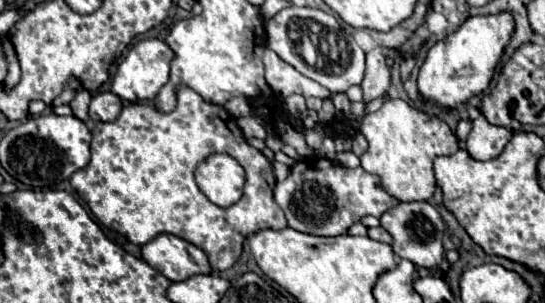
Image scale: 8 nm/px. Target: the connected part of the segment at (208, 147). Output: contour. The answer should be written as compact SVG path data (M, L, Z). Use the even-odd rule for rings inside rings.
M179 87L179 105L173 113L159 113L151 105L129 103L123 107L121 117L109 123L97 121L91 127L91 133L93 133L91 161L85 169L73 173L71 187L89 205L91 213L97 217L101 225L125 235L135 245L145 245L159 233L173 233L193 243L201 251L205 251L213 269L225 271L239 259L241 245L243 245L243 239L247 237L247 231L257 233L261 229L287 227L287 219L281 207L273 199L271 187L275 187L275 175L273 175L271 161L245 141L241 129L235 123L235 117L231 117L223 107L207 103L199 93L195 93L189 87ZM213 153L227 153L235 157L247 173L247 183L245 183L241 201L227 209L211 203L199 191L193 177L195 167Z

